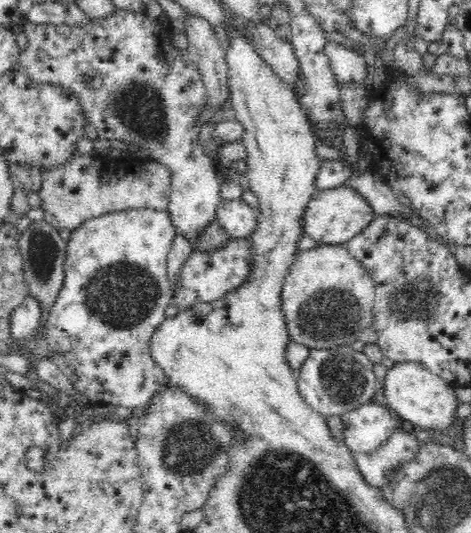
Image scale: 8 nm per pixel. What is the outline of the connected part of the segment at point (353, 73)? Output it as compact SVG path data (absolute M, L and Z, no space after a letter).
M326 41L325 54L329 57L330 67L340 84L348 82L364 84L367 63L361 55L335 41Z

